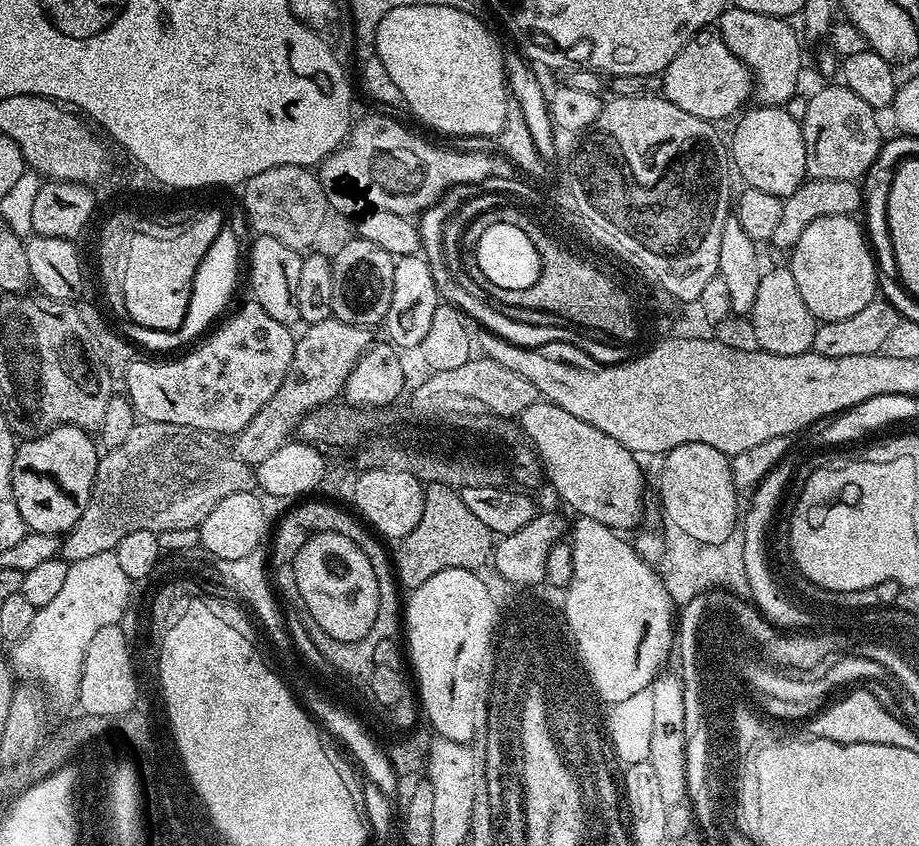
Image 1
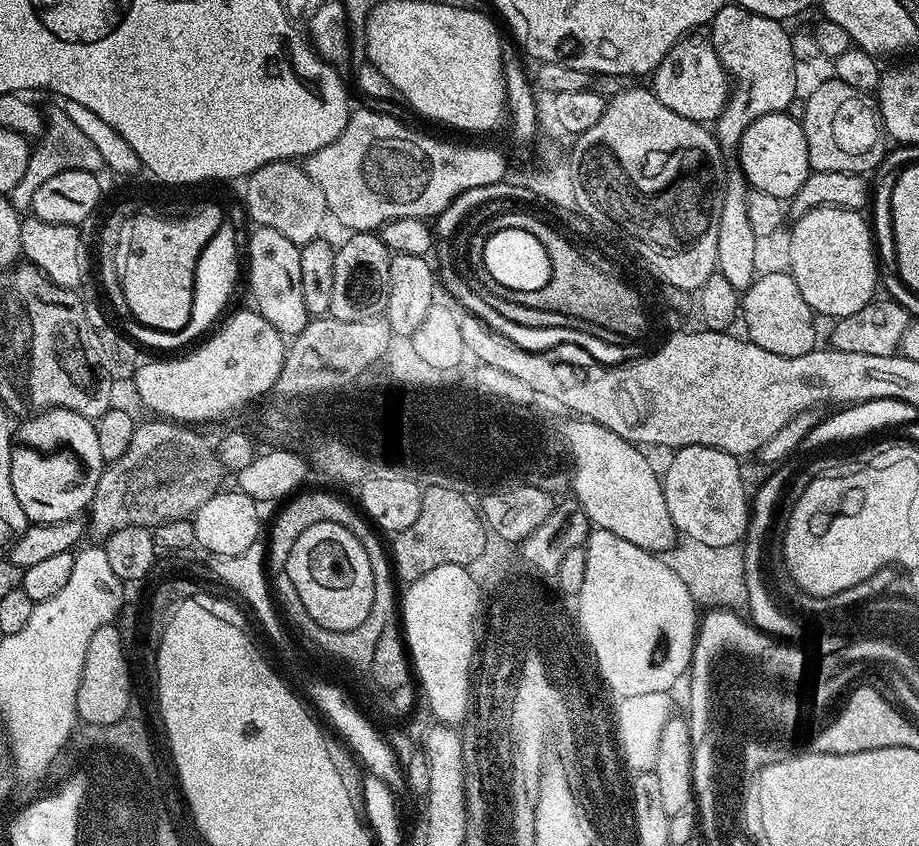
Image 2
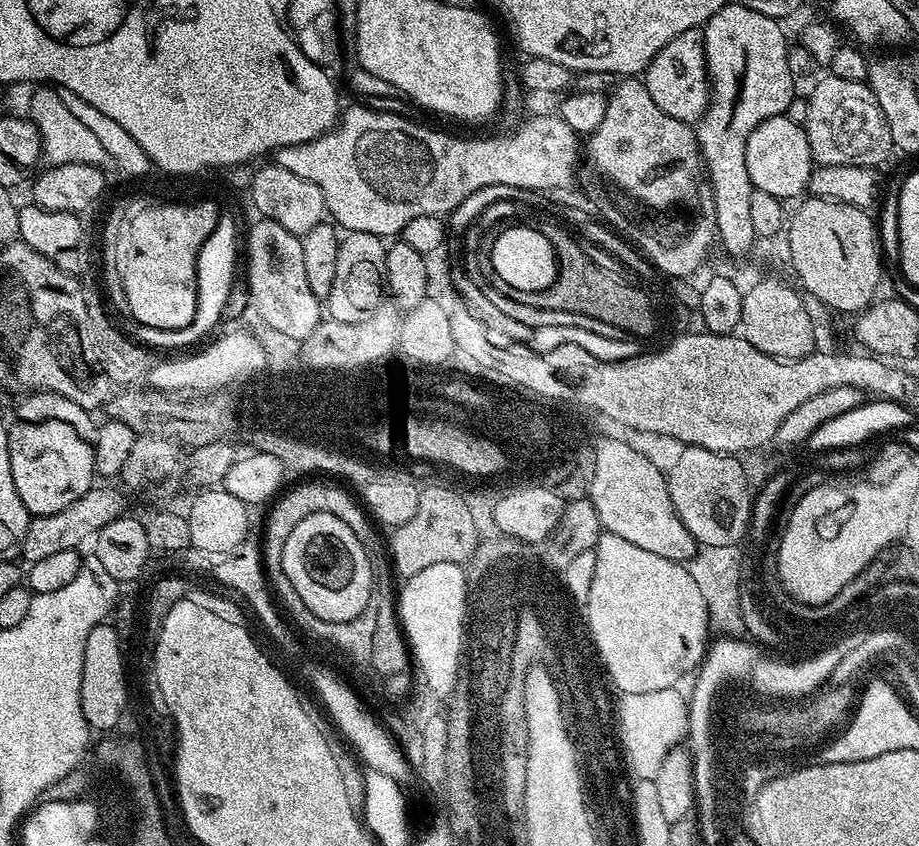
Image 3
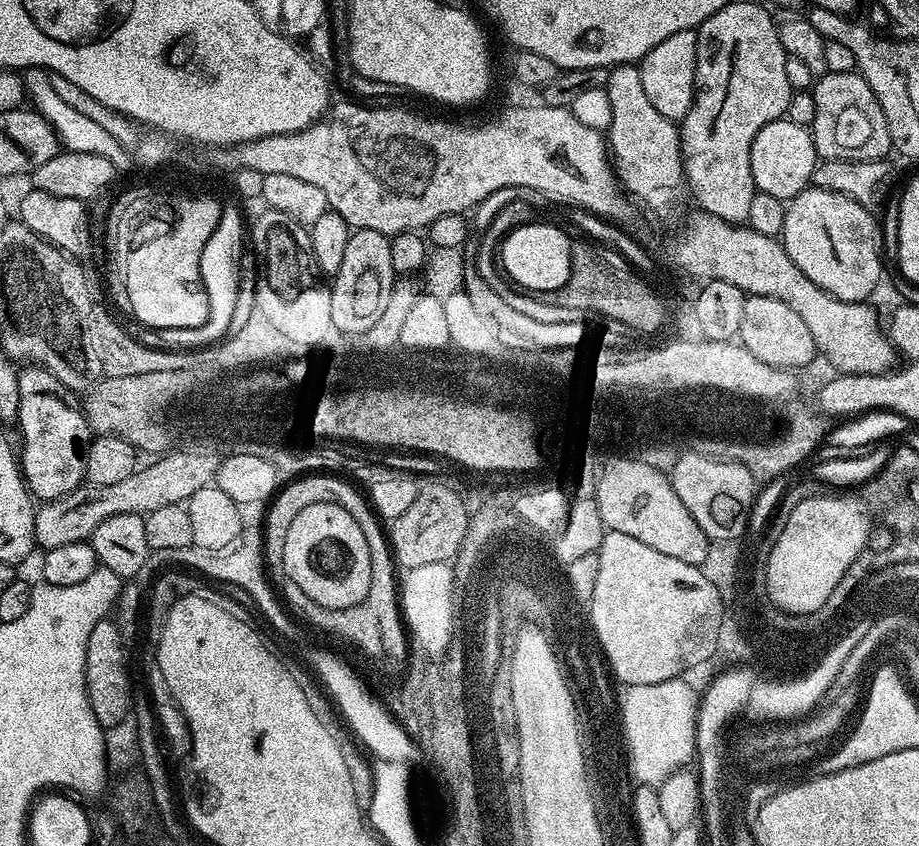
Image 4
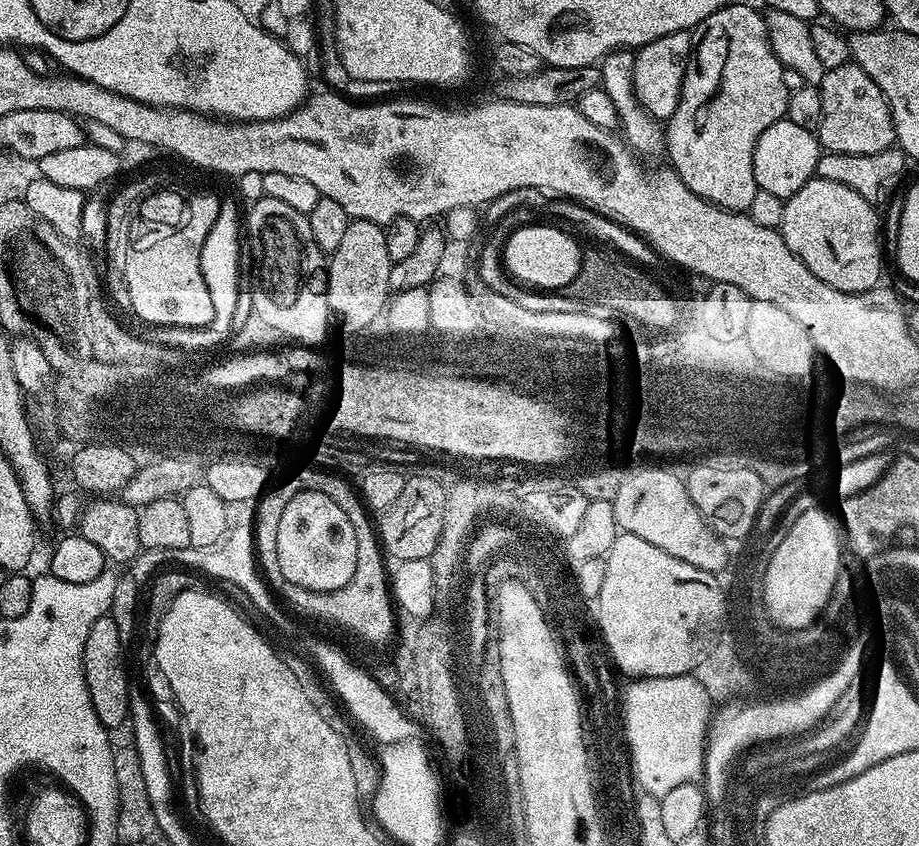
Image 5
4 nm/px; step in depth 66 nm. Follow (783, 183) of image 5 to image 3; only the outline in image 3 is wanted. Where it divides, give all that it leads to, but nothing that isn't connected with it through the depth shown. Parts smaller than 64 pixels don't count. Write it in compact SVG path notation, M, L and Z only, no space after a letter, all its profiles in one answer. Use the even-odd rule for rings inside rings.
M788 115L775 116L762 122L746 142L746 170L753 188L766 190L779 200L791 201L791 196L805 195L814 161L804 125L790 122Z

